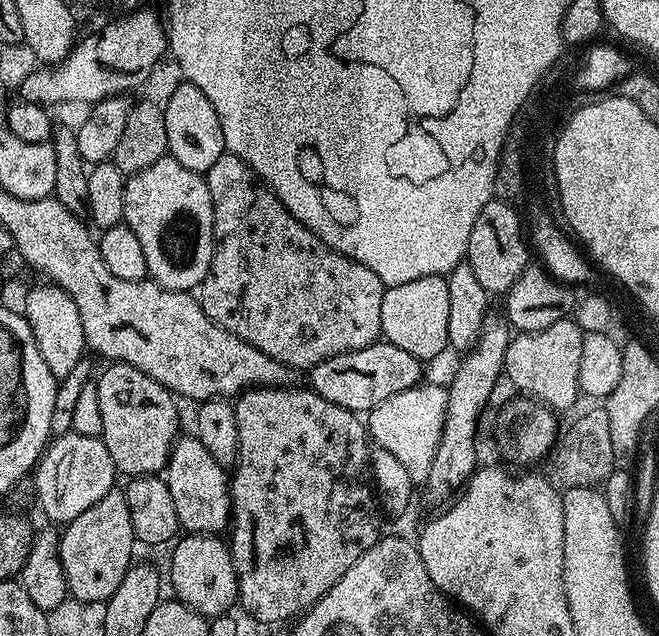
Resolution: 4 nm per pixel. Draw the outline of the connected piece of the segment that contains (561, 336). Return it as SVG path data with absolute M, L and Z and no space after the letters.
M569 318L554 322L554 326L546 326L546 330L513 335L508 342L503 375L527 397L563 414L582 396L578 369L582 363L584 334L575 319Z

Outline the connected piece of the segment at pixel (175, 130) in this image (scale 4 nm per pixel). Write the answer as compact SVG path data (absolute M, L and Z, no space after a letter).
M187 82L180 85L168 96L168 101L163 101L164 117L166 118L166 142L168 152L182 166L190 170L206 174L214 162L223 156L226 149L222 138L222 126L218 122L218 114L214 114L214 106L198 86Z

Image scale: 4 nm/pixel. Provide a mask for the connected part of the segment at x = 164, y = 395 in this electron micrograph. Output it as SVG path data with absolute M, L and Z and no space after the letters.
M112 362L107 367L95 385L98 407L102 409L102 439L106 450L110 450L110 458L114 458L117 473L124 478L163 473L168 466L172 445L178 439L177 401L173 393L129 364Z

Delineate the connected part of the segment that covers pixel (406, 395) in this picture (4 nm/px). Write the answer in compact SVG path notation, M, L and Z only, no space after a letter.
M402 390L402 394L394 394L394 398L386 398L386 402L382 402L367 413L366 427L373 445L382 450L390 450L390 454L394 454L394 458L398 458L398 462L402 462L402 466L406 466L406 474L410 474L413 478L423 478L430 474L430 466L434 462L434 454L436 453L432 420L439 421L443 417L446 400L443 395L416 395L413 390Z

